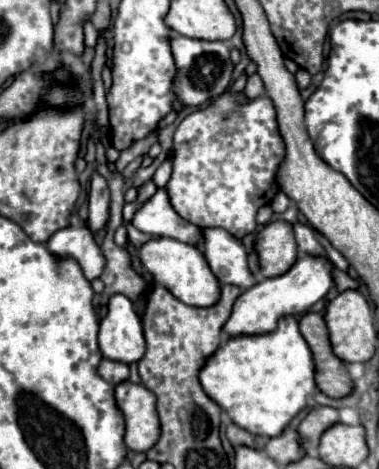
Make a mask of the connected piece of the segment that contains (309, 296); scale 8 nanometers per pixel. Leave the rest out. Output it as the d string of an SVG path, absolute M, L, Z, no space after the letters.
M301 253L291 269L279 277L263 279L253 285L235 301L233 313L225 323L223 331L227 335L257 335L263 331L273 331L275 323L283 315L303 315L309 311L313 303L323 299L327 291L333 287L333 269L335 265L325 255L309 255Z

